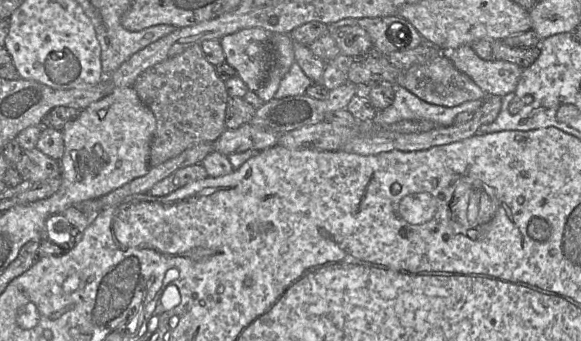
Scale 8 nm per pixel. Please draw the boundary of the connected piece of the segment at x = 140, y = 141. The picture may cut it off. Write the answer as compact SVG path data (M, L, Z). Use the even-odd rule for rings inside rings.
M133 86L114 88L105 97L82 109L76 119L63 129L65 151L60 160L61 186L56 191L61 203L73 206L95 200L147 174L150 169L150 147L155 129L154 113L142 102Z

